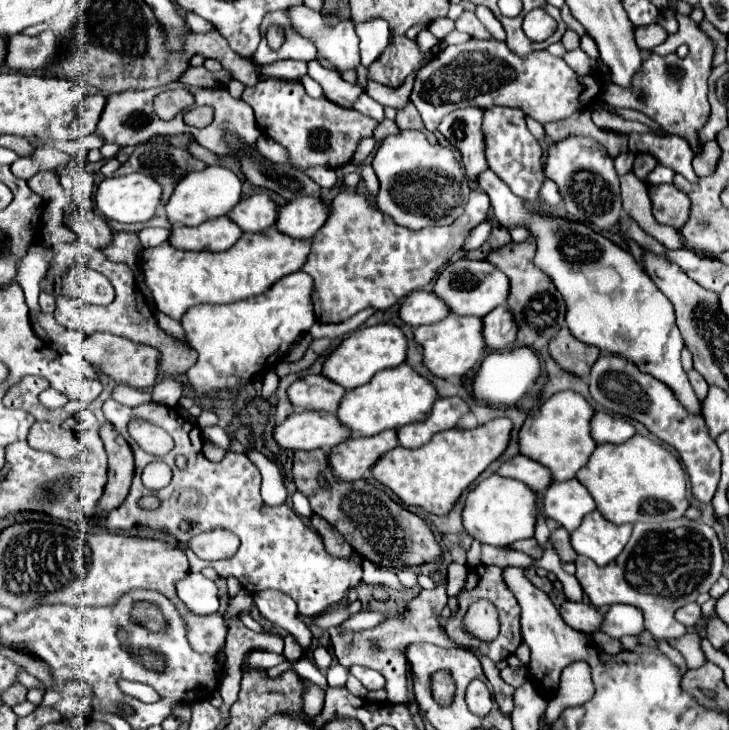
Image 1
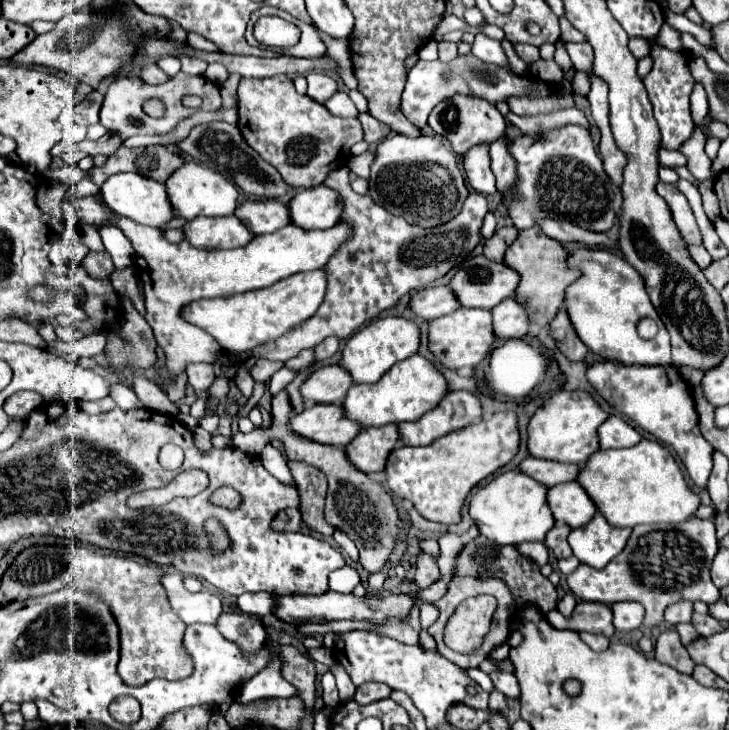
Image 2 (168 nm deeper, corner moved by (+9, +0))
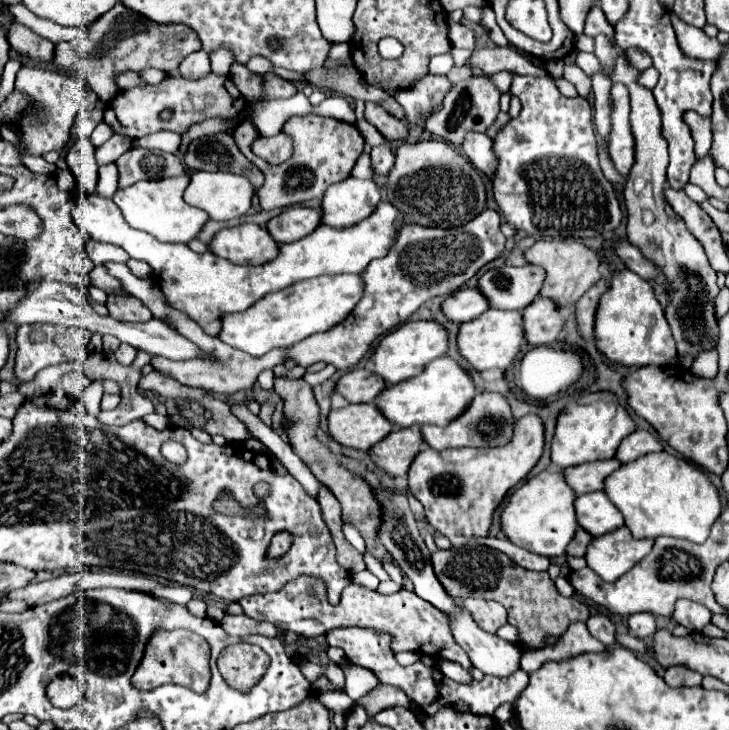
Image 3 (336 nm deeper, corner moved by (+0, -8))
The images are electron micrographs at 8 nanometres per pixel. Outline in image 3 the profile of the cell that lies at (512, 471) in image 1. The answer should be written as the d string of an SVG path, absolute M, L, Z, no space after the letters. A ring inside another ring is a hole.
M612 458L612 460L604 460L604 462L570 466L570 468L564 468L562 472L564 472L564 480L568 480L568 486L576 492L576 496L580 496L580 494L602 490L604 478L608 474L612 474L616 468L620 468L620 462L616 458Z

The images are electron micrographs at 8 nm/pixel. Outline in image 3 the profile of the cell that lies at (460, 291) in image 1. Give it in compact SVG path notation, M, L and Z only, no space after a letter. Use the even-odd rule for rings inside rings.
M530 264L522 268L492 268L480 276L478 290L486 296L490 308L522 310L538 296L544 276L542 268Z

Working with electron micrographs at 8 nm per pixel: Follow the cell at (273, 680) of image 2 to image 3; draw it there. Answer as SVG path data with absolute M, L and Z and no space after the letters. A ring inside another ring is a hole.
M327 691L317 695L319 702L333 713L347 713L352 709L353 700L345 692Z

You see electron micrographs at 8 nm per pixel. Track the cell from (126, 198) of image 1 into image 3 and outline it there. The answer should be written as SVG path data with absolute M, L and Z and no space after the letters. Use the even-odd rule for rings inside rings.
M176 176L176 178L164 178L164 180L140 180L128 188L120 188L114 194L114 202L124 214L126 222L134 228L140 228L154 238L162 242L184 242L188 244L190 240L196 238L204 222L208 220L208 214L188 206L182 200L182 192L188 186L188 176Z

